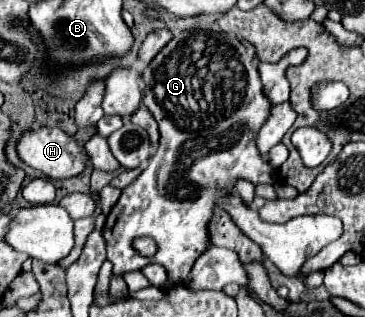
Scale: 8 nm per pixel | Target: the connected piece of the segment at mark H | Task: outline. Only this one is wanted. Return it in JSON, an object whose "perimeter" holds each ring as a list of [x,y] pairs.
{"perimeter":[[[38,127],[32,131],[26,131],[18,143],[18,155],[24,163],[28,163],[30,167],[42,171],[46,177],[50,179],[68,179],[68,177],[76,177],[80,175],[86,167],[88,167],[88,155],[86,149],[82,145],[78,145],[78,141],[64,133],[62,129],[54,127],[48,131],[48,127]]]}

